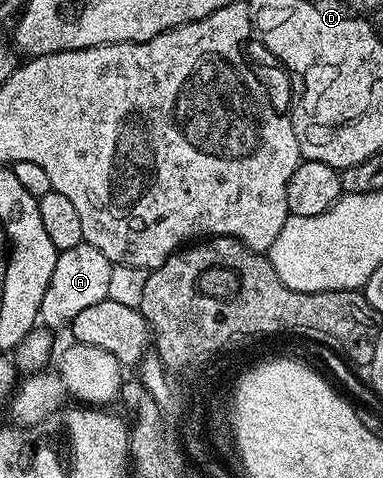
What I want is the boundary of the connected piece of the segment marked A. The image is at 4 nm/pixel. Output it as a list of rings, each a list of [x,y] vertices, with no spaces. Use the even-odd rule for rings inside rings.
[[[80,243],[71,249],[60,252],[55,261],[55,273],[51,273],[51,281],[47,285],[47,293],[43,293],[43,301],[37,314],[40,326],[57,333],[60,327],[68,328],[83,313],[83,309],[109,298],[108,283],[111,281],[111,269],[114,263],[95,245]]]

